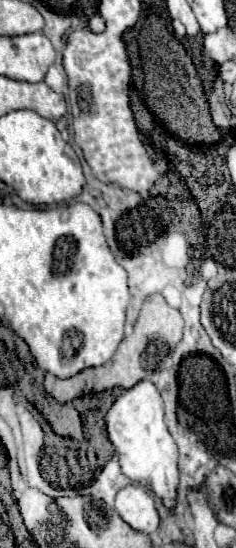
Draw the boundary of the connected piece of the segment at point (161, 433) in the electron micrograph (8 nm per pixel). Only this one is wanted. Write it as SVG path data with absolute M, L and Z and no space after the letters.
M147 379L125 389L107 411L109 439L119 453L121 471L135 483L149 487L167 507L175 505L175 489L179 485L177 445L163 421L163 399L159 389Z

